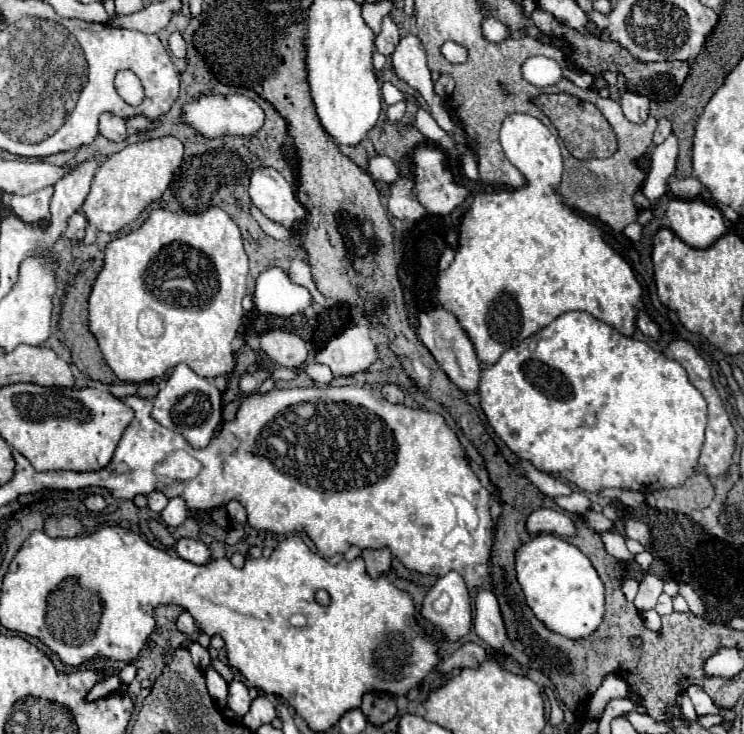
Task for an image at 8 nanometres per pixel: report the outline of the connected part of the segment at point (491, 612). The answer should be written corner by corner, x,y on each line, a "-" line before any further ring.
480,589
476,595
474,629
476,629
476,635
496,651
506,641
506,629
504,629
502,613
498,609
498,601
496,601
496,595
492,591

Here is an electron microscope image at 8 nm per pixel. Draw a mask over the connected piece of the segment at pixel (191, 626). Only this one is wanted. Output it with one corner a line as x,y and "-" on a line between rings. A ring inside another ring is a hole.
184,611
184,613
178,617
176,625
178,625
178,631
182,631
182,633
186,633
186,635
192,635
192,633
196,631
196,623
194,623
194,619
192,619
192,615
190,615
188,611

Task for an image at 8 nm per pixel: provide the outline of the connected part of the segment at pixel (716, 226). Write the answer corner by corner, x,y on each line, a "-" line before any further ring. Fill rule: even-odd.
672,199
666,209
670,229
694,249
706,249
726,233
724,215
700,199

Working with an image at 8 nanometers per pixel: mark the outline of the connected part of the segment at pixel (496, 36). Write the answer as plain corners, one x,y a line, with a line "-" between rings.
486,17
484,19
484,35
490,39
490,41
502,41
506,37
506,29
504,25
500,25
500,21
492,19
492,17

